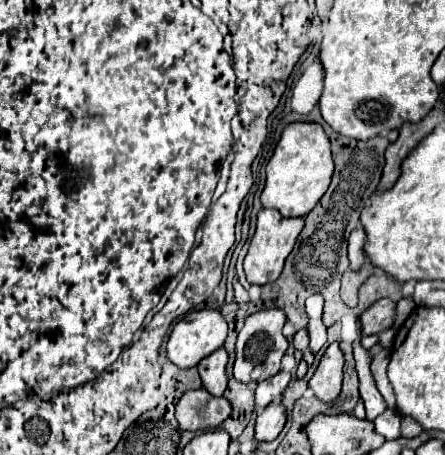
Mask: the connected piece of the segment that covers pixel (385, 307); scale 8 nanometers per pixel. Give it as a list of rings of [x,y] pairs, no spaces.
[[[381,298],[375,304],[371,304],[361,316],[361,334],[369,336],[369,334],[379,334],[381,330],[387,330],[395,320],[395,302]]]

